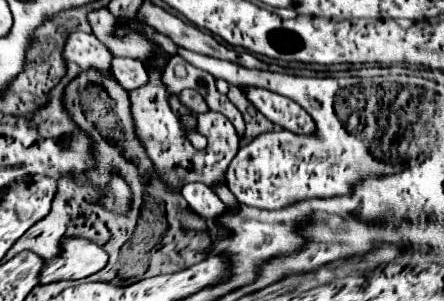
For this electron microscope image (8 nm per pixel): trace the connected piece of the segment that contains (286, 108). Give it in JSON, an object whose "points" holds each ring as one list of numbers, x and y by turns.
{"points":[[244,89,248,93,248,99,252,99,254,107,262,111,272,123,280,125,282,129,294,131,294,133,312,133,314,121,312,117,292,99,286,99,282,95,270,93,266,89]]}

